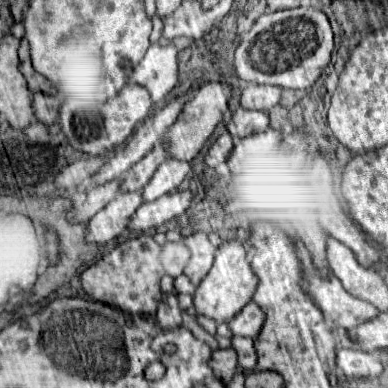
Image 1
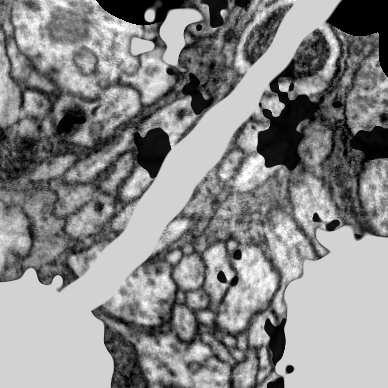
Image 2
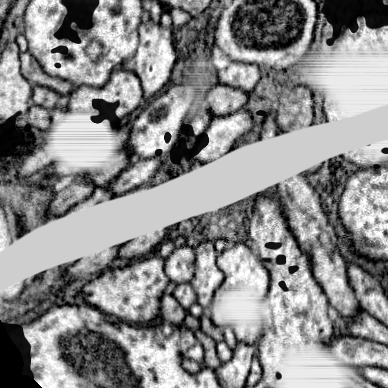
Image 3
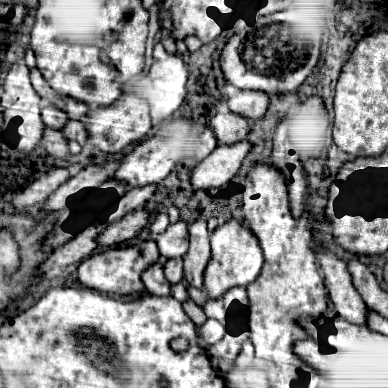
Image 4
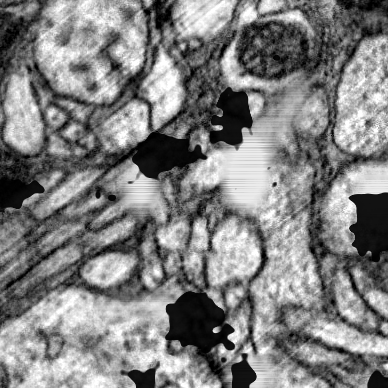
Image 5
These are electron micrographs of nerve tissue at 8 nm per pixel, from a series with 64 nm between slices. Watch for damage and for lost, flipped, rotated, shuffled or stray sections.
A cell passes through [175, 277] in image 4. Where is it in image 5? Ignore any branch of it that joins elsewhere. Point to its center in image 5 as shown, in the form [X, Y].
[172, 263]

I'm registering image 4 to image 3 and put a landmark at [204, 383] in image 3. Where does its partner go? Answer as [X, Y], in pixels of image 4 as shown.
[194, 361]

